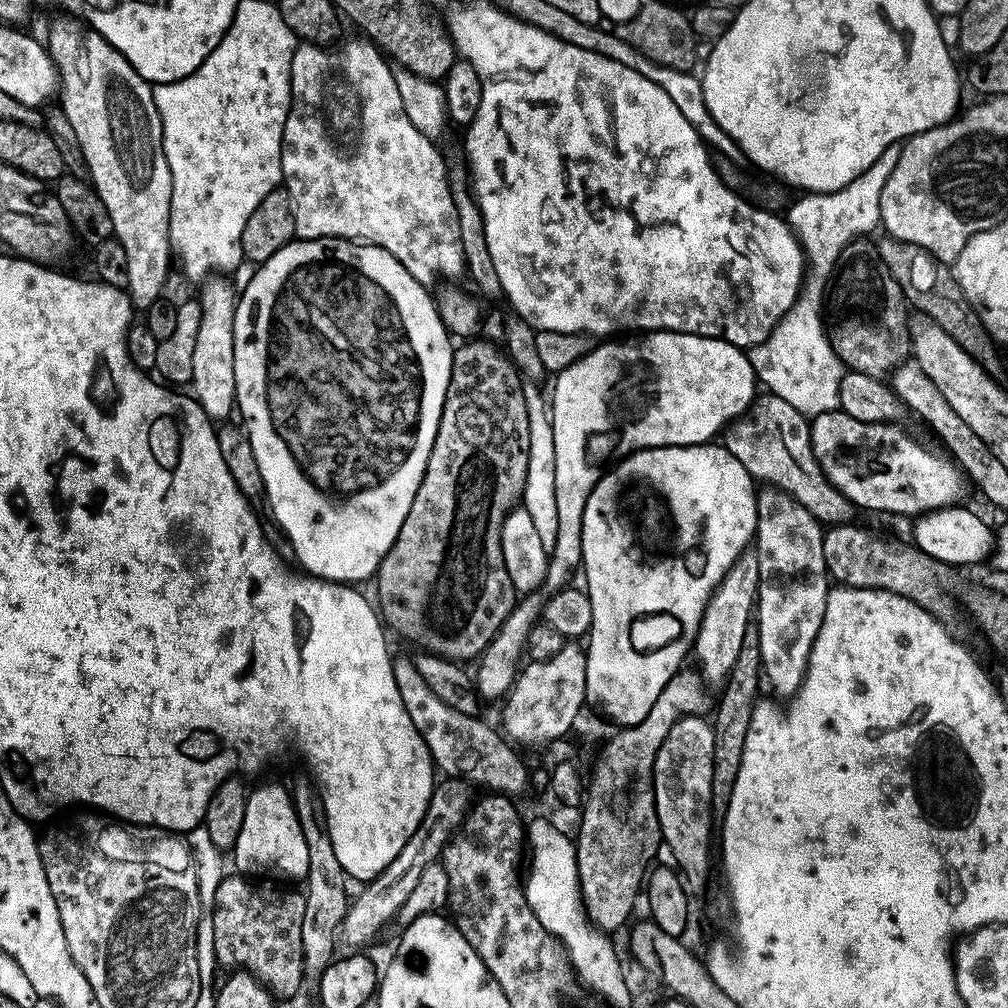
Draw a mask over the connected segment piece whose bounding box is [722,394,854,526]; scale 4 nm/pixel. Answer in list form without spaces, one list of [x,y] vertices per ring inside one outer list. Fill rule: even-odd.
[[[764,394],[743,416],[727,425],[722,444],[730,455],[742,462],[742,466],[752,477],[757,481],[769,480],[768,484],[773,489],[795,499],[821,525],[847,524],[853,519],[851,516],[854,505],[821,474],[820,467],[812,457],[809,427],[804,413],[794,410],[790,402],[782,402],[782,398]],[[808,472],[812,476],[808,476]]]

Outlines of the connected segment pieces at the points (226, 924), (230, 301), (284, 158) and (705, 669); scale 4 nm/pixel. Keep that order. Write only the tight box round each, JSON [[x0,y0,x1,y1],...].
[[210,874,304,1001],[190,279,238,422],[281,39,466,285],[694,550,759,685]]

